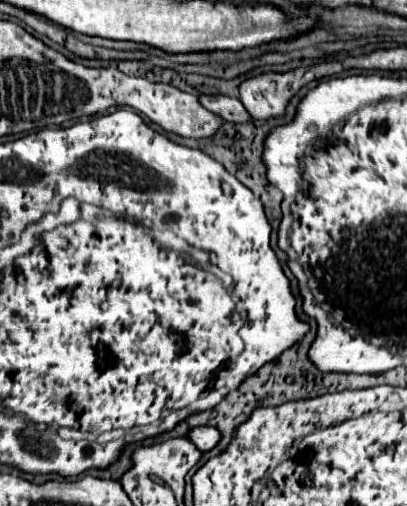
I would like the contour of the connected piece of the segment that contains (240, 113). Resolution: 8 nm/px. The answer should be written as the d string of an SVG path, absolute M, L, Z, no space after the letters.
M201 95L199 101L203 103L203 107L207 107L209 111L221 115L229 123L245 123L245 121L253 119L247 113L247 109L243 107L243 103L239 99L235 99L235 97L227 97L227 95Z

